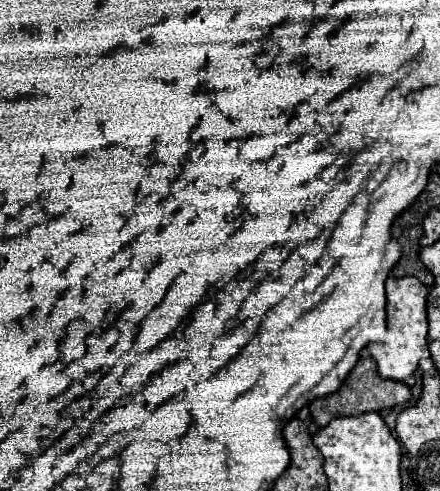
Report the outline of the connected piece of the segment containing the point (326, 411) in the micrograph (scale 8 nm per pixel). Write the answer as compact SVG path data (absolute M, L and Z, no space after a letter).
M364 354L360 356L358 364L354 366L354 370L350 372L350 376L346 378L344 386L330 394L330 396L324 396L324 398L316 398L312 404L310 404L310 412L312 412L312 418L318 422L318 426L326 426L332 418L342 418L342 416L358 416L358 414L364 414L364 412L378 412L378 410L384 410L384 408L392 408L396 404L404 404L412 398L412 390L408 384L404 382L398 382L398 380L386 380L378 374L376 370L376 362L372 356Z

